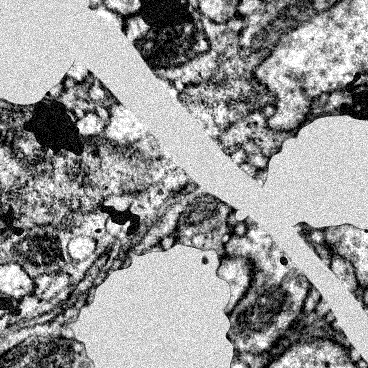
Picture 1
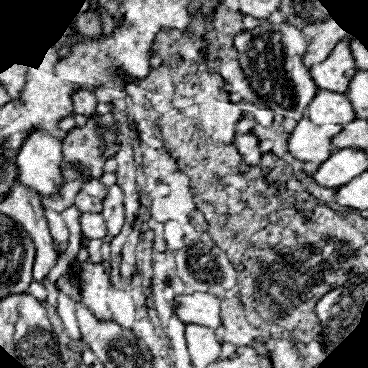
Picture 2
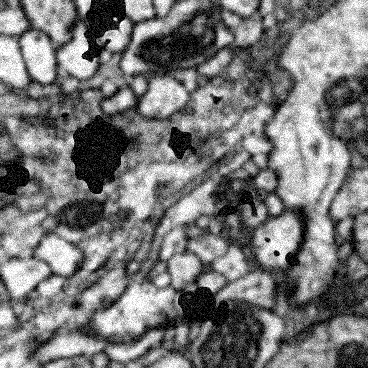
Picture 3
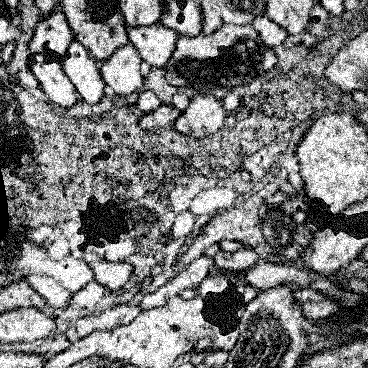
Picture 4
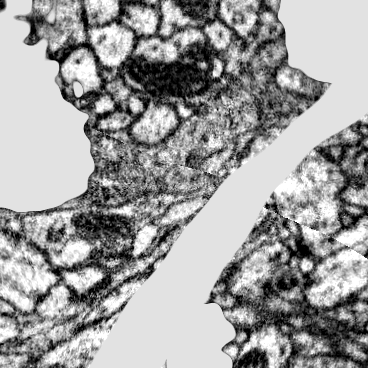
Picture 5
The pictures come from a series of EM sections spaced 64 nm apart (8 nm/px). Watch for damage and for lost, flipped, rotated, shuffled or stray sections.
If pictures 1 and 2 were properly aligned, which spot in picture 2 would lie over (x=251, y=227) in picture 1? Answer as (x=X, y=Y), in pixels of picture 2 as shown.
(x=61, y=115)

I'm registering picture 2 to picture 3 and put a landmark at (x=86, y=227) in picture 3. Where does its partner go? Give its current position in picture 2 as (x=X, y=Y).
(x=187, y=266)

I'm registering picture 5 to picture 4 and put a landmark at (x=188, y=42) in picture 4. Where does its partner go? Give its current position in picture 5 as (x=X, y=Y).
(x=141, y=41)

